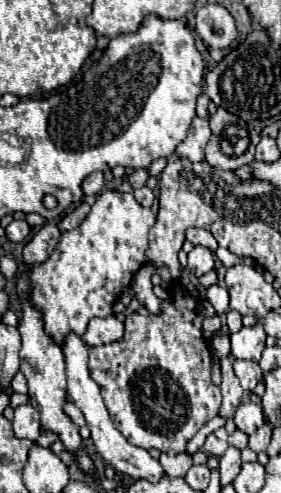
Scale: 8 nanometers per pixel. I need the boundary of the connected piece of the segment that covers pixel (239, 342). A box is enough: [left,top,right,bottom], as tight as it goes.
[231,325,265,361]

